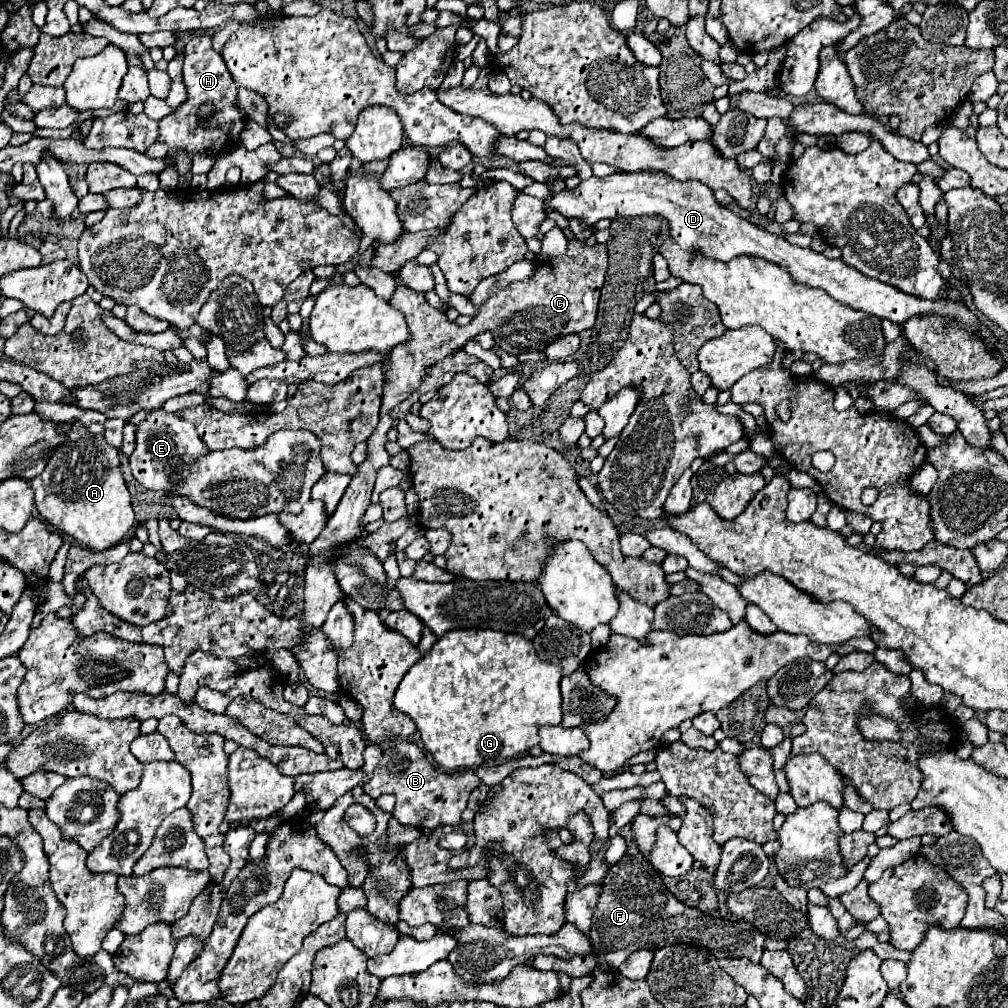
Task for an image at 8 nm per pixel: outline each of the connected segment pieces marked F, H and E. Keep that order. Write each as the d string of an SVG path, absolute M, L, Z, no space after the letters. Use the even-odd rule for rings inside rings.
M635 855L635 857L623 857L617 865L613 865L605 877L605 887L603 893L599 897L599 905L595 907L595 915L593 915L593 923L591 923L591 931L589 931L593 949L595 949L595 957L601 969L609 969L609 971L617 971L617 967L625 961L625 957L629 957L631 953L639 951L639 949L659 949L665 945L675 945L675 943L691 943L697 947L705 947L709 951L713 951L713 955L719 957L747 957L755 963L759 963L761 959L761 951L765 945L765 935L759 933L753 925L747 925L747 921L727 921L727 919L719 919L719 917L711 917L705 915L697 909L691 909L687 905L683 905L679 899L675 899L667 887L663 885L663 881L659 879L659 873L655 873L655 869L651 869L649 861L643 855Z
M201 35L201 37L193 37L187 43L187 53L183 53L185 61L183 61L183 79L185 79L185 87L189 93L189 99L169 117L159 121L159 141L169 145L169 153L165 157L165 161L175 163L177 157L173 155L173 147L183 147L189 151L189 155L195 155L197 151L209 151L209 153L223 153L227 147L239 143L239 135L245 127L245 119L243 113L239 111L235 97L237 97L237 85L223 61L223 57L213 51L211 47L211 37L209 35ZM203 103L213 103L215 111L209 119L201 121L197 117L197 111Z
M153 409L147 419L135 429L135 451L129 457L129 467L133 477L147 489L167 489L167 473L195 461L195 457L209 453L195 431L195 425L181 419L177 413L167 413L163 409Z

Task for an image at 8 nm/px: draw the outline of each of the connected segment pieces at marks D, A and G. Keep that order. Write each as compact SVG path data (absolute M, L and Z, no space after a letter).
M637 171L637 173L621 173L621 175L609 175L609 177L589 177L581 181L573 191L553 191L549 189L549 197L543 201L543 209L553 209L561 213L565 219L579 219L585 221L589 227L593 227L599 219L621 219L621 217L639 217L639 215L661 215L669 221L671 231L669 235L675 239L681 249L697 247L707 257L719 259L719 261L731 261L737 255L753 255L767 261L775 261L791 275L809 287L817 287L827 291L833 299L837 299L843 305L849 305L853 309L861 309L867 313L873 313L881 319L895 321L903 325L913 315L927 315L927 313L939 313L945 319L959 321L959 325L967 325L971 331L979 333L995 351L997 343L991 331L961 303L951 301L925 301L915 295L907 295L887 283L881 283L877 279L871 279L857 269L845 265L841 259L827 259L821 253L815 253L811 249L801 249L797 245L791 245L783 235L775 235L767 231L765 227L759 227L747 219L741 219L727 207L719 205L713 197L713 191L699 183L699 181L675 181L673 177L667 177L665 173L651 173L651 171Z
M71 423L65 441L55 447L43 473L31 479L29 485L35 491L35 505L43 519L93 551L121 543L133 529L135 517L121 473L119 451L103 435L89 433L83 423Z
M453 629L453 631L447 631L435 645L431 651L427 651L403 677L403 681L399 683L397 687L397 693L395 693L395 707L409 715L419 733L421 733L421 741L425 745L425 749L433 755L435 763L443 769L443 771L457 771L457 769L479 769L481 765L487 769L487 767L495 767L495 765L501 765L503 761L507 761L509 757L519 757L519 755L525 755L529 747L537 745L539 743L539 737L537 737L537 731L541 725L559 725L561 723L561 691L559 691L559 681L563 677L563 671L555 665L549 665L549 663L543 663L535 649L533 649L533 643L529 639L525 639L523 635L511 635L511 633L505 633L505 631L493 631L493 629Z

